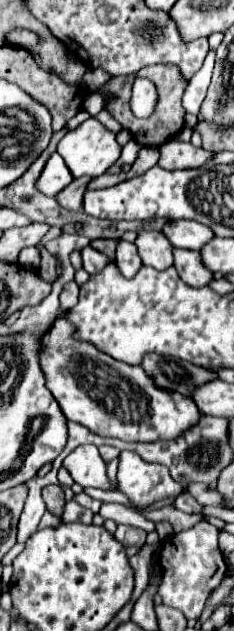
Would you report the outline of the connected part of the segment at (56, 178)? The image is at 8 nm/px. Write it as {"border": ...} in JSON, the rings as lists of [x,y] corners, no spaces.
{"border":[[[53,153],[51,159],[47,161],[39,181],[37,181],[37,189],[49,197],[55,197],[63,187],[67,187],[73,181],[71,171],[65,167],[61,155]]]}

